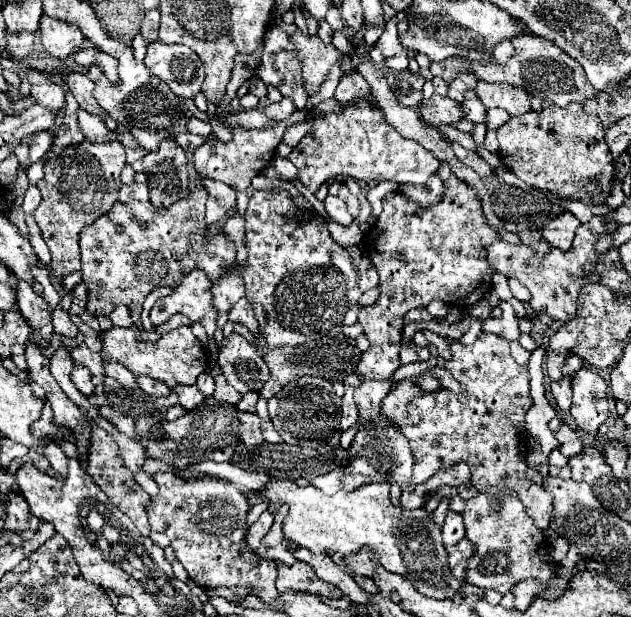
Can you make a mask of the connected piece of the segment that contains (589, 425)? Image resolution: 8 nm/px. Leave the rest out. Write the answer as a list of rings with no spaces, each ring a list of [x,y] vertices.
[[[581,367],[575,371],[571,375],[571,385],[573,405],[569,413],[585,433],[595,435],[599,425],[609,417],[611,389],[591,367]]]

